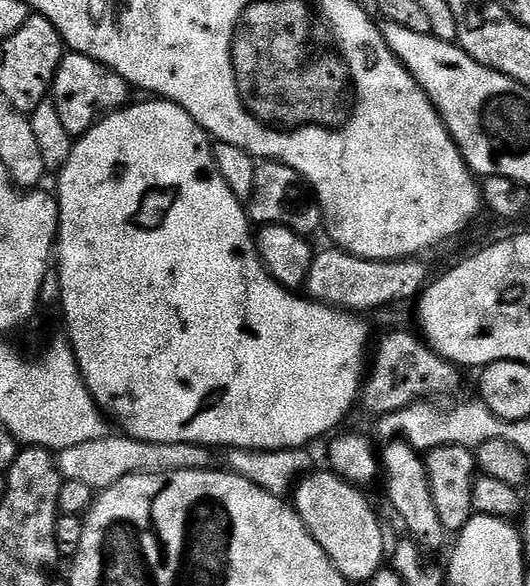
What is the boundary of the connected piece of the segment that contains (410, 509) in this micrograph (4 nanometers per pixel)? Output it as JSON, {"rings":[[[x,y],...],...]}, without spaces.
{"rings":[[[391,440],[381,450],[381,478],[387,481],[387,502],[395,509],[397,517],[403,521],[408,535],[428,550],[439,550],[443,546],[445,531],[441,524],[441,516],[437,516],[437,508],[433,504],[431,481],[427,475],[427,463],[424,455],[413,449],[407,442]]]}

